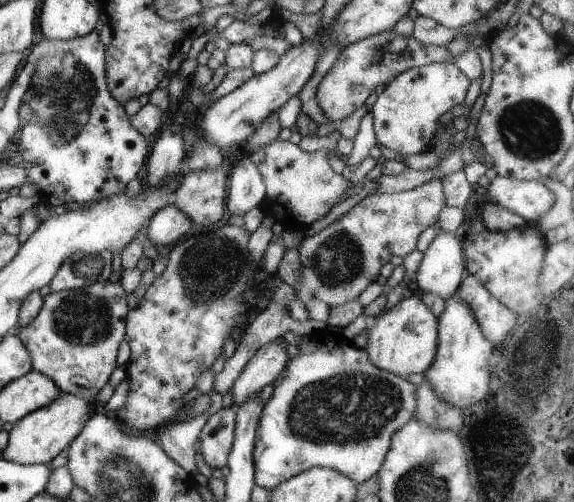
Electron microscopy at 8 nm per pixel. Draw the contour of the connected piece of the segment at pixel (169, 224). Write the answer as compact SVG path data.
M173 203L157 211L147 225L147 237L153 247L175 245L193 227L191 219Z

